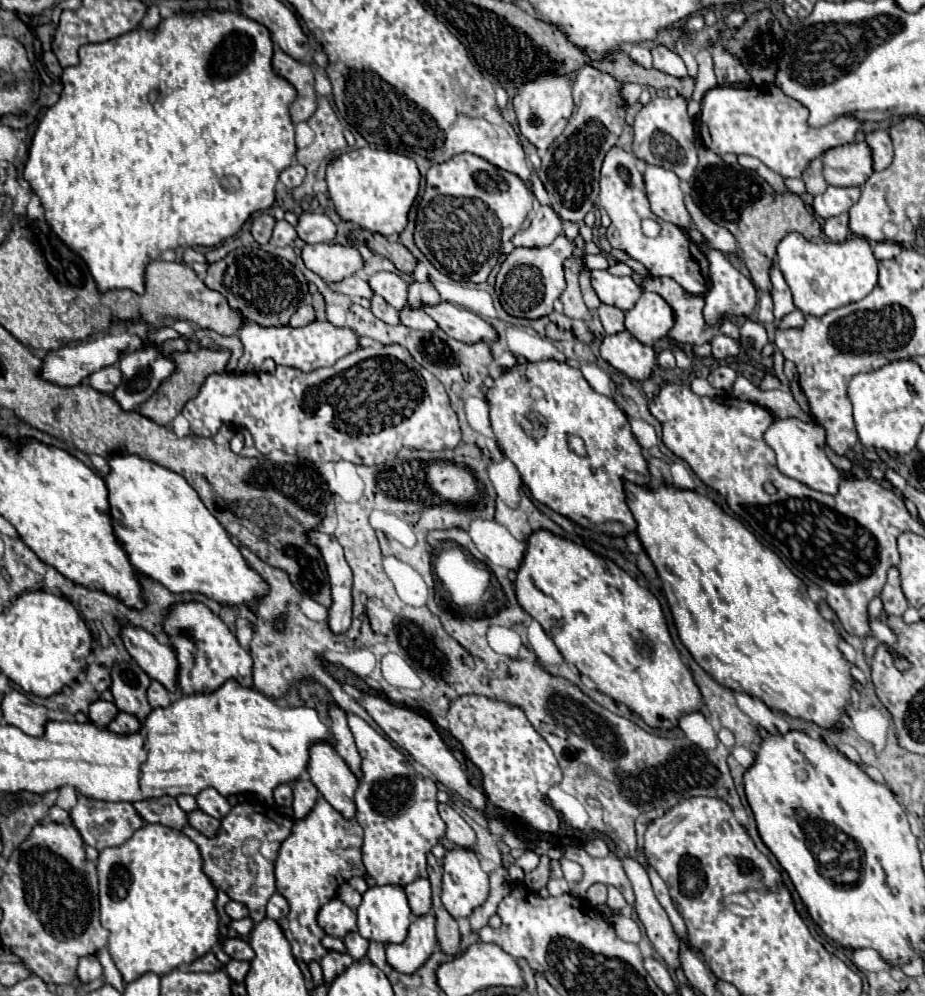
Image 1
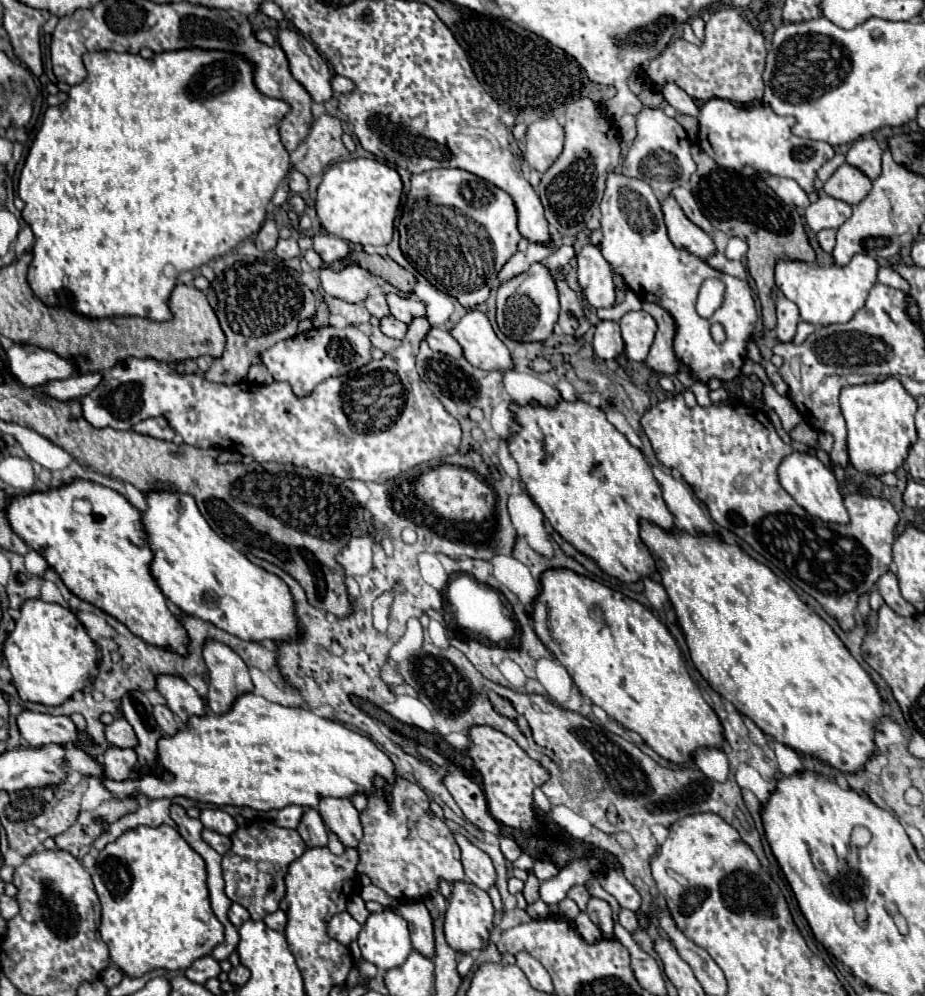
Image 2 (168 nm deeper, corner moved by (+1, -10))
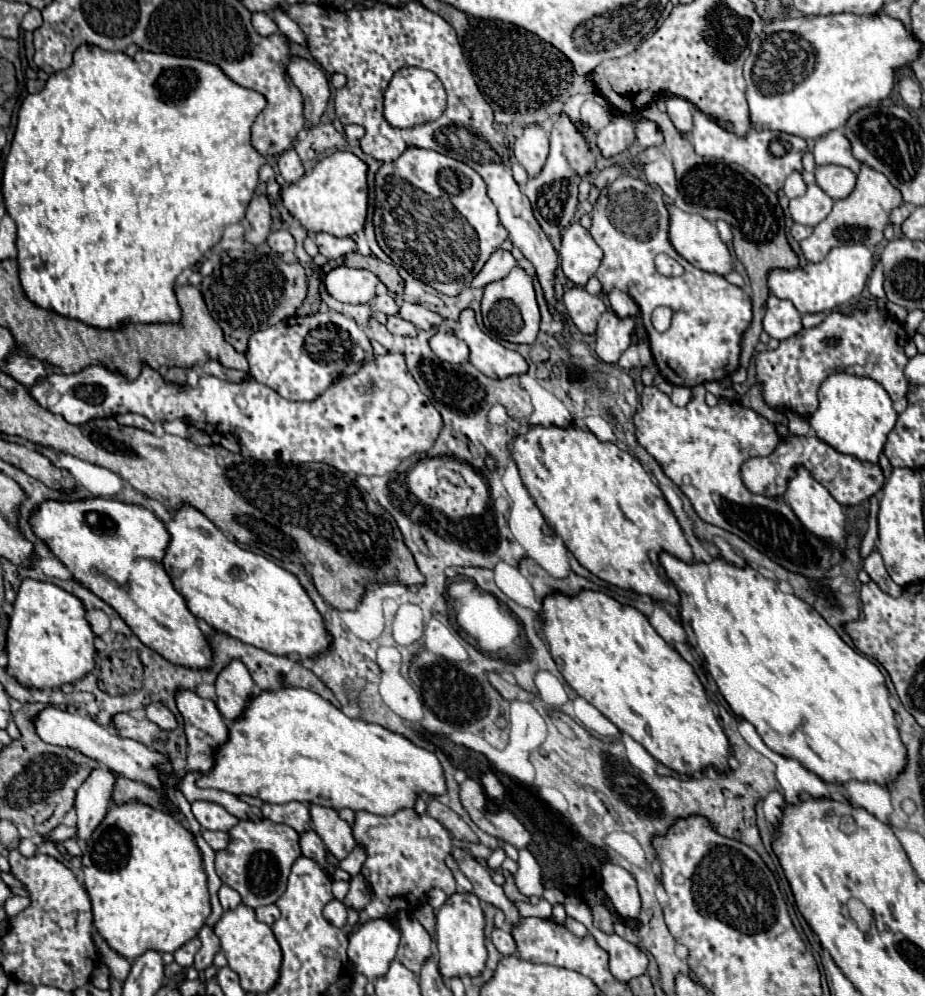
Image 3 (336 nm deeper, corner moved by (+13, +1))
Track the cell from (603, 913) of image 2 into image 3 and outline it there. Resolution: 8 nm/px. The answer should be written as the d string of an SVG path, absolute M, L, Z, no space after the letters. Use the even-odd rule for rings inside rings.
M595 905L595 907L591 907L591 911L593 911L593 925L599 927L601 931L613 933L613 921L611 921L613 915L611 915L611 911L603 905Z

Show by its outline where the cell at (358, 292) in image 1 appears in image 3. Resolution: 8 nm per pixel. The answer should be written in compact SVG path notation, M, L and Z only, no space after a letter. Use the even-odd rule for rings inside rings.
M387 293L377 295L377 299L373 299L373 305L375 305L375 309L379 309L385 315L397 315L397 311L399 311L399 307L395 303L395 297L391 297Z

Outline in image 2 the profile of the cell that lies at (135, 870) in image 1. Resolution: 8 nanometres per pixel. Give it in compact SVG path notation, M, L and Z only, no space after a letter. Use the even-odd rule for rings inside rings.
M137 826L123 832L99 852L93 884L103 908L99 934L107 944L115 966L131 978L139 978L155 968L185 970L197 958L211 954L213 946L223 938L223 924L215 918L209 904L205 862L173 826Z

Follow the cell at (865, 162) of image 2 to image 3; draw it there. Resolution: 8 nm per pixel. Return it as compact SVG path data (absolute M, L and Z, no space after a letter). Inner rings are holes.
M835 129L829 131L827 135L819 137L813 149L815 155L815 163L817 165L827 165L827 163L835 163L835 165L843 165L849 167L853 173L859 173L859 161L853 159L851 147L849 147L849 139L845 139L843 131Z

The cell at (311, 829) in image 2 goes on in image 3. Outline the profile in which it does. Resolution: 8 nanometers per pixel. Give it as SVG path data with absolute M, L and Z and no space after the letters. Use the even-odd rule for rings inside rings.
M313 829L305 831L305 835L301 835L301 853L303 853L305 857L311 857L311 859L315 859L317 863L321 863L321 867L323 867L329 875L333 875L335 867L327 863L323 841L321 841L321 837L319 837Z

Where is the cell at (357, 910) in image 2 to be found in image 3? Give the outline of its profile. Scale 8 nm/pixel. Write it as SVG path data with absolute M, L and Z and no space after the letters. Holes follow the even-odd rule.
M357 875L351 879L351 887L349 887L349 893L347 897L343 899L345 907L353 907L357 913L363 911L367 905L369 905L369 899L371 899L371 891L369 891L369 883L363 875Z

